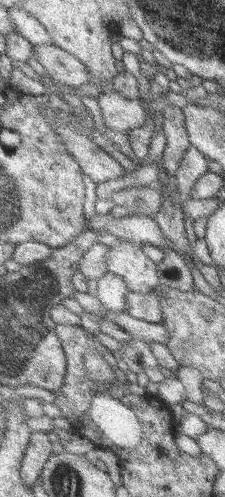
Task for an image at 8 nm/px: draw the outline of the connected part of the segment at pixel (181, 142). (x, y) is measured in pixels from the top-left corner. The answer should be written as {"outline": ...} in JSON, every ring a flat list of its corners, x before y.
{"outline":[[170,105,160,120,166,137,162,158,163,169,167,171,167,175,175,176,185,152,191,146,185,125,186,115,181,108]]}

